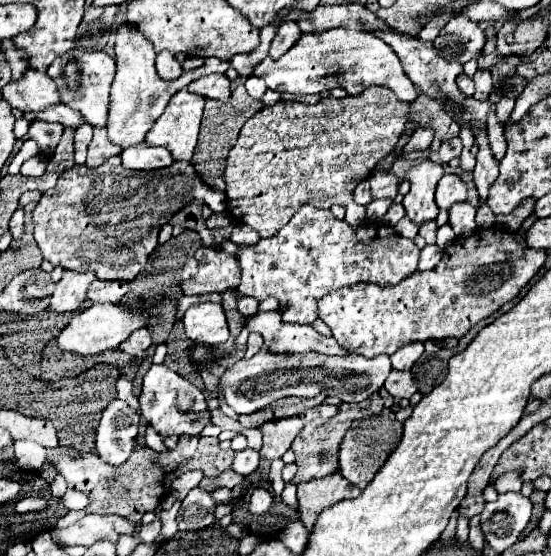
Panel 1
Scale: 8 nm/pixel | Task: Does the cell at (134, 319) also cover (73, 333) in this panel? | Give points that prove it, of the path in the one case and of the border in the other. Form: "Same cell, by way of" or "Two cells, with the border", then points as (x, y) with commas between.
Same cell, by way of (104, 326)

